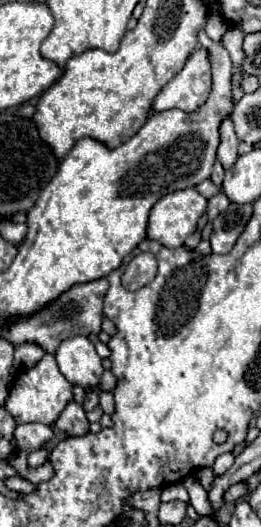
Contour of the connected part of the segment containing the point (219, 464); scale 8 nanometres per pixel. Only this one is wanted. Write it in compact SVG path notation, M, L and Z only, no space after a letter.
M231 452L221 454L221 456L215 460L215 464L213 464L213 474L215 474L215 476L225 474L225 472L231 468L231 464L233 464L233 454L231 454Z

